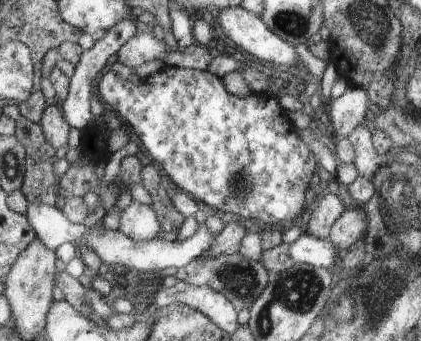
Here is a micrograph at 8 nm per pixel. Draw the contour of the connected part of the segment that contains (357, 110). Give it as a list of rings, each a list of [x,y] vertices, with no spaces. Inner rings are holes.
[[[354,85],[337,99],[331,100],[328,116],[334,136],[348,137],[356,127],[363,126],[371,117],[369,105],[372,102],[364,88]]]

